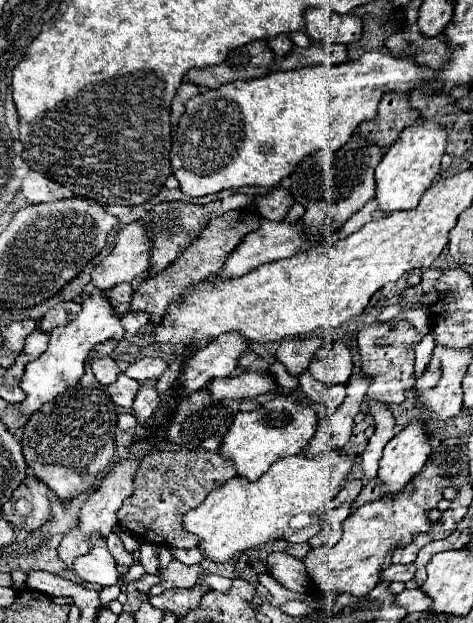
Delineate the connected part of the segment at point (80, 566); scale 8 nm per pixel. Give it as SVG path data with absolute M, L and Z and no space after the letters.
M100 538L92 540L92 550L86 556L76 558L74 574L84 582L94 582L100 586L114 586L120 576L116 562L106 548L106 542L102 542Z

